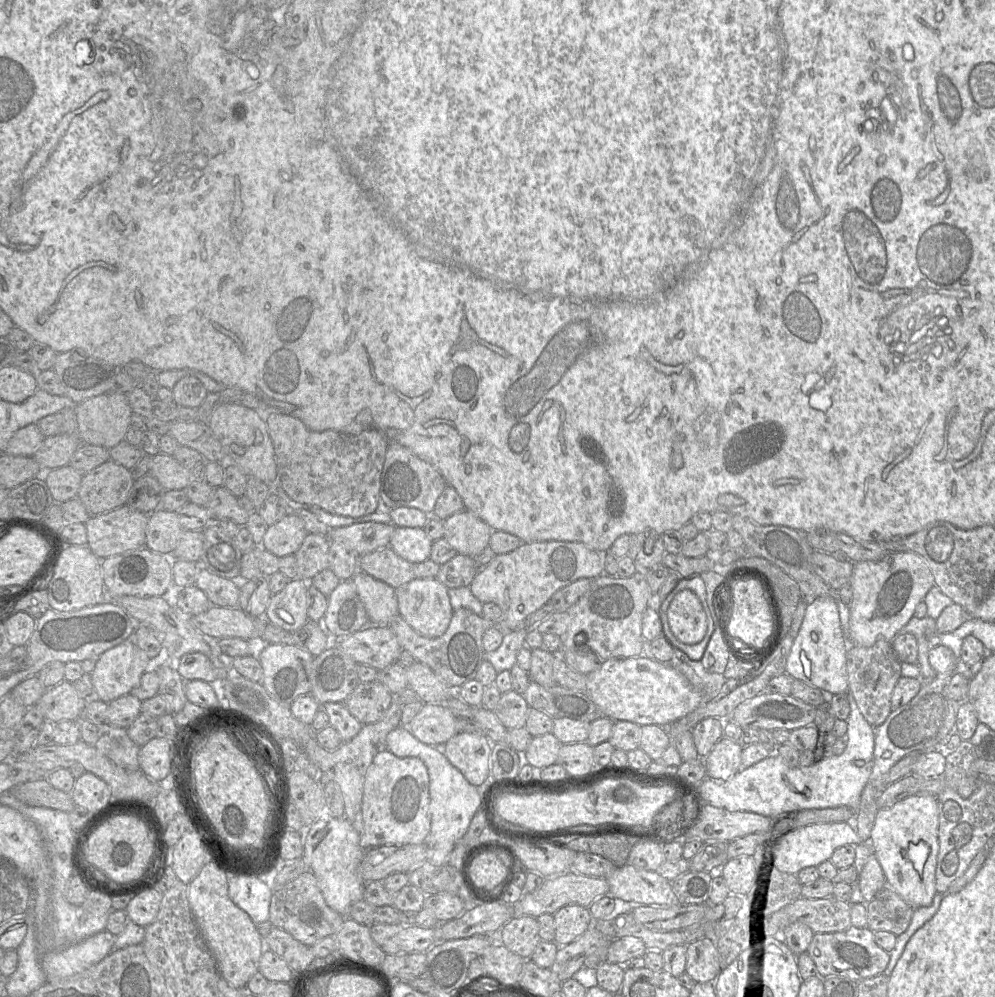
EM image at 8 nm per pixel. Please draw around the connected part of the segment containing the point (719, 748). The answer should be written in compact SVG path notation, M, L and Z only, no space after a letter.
M723 737L713 746L704 758L706 776L712 779L727 780L741 770L743 745Z

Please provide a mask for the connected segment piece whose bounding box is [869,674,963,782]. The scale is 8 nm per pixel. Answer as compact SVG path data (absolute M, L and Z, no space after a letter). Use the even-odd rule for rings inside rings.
M936 674L933 680L924 681L919 693L908 704L893 710L885 722L875 728L874 760L870 782L887 774L900 759L912 752L942 751L942 746L949 741L952 733L956 732L957 711L959 705L963 704L949 701L943 696L943 690L949 684L951 677L952 674Z

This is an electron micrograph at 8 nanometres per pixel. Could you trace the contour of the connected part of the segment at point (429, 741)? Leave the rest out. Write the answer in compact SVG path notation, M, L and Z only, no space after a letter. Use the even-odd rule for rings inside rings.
M423 703L419 713L406 727L424 744L441 747L457 734L457 718L445 704Z

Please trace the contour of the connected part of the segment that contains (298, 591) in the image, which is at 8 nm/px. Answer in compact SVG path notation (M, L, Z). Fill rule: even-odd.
M291 579L278 593L273 594L264 615L267 622L286 631L296 631L308 621L308 581Z

